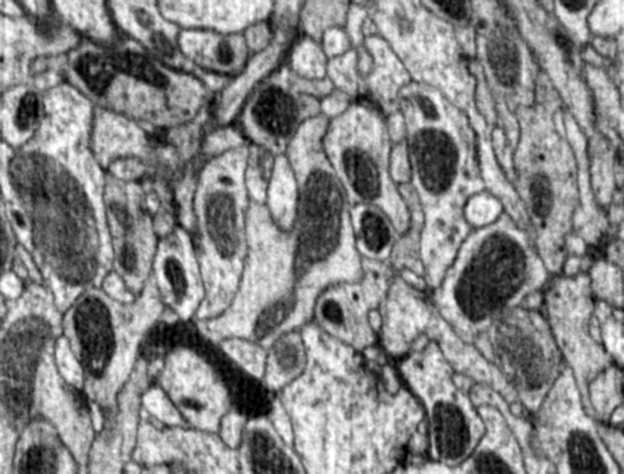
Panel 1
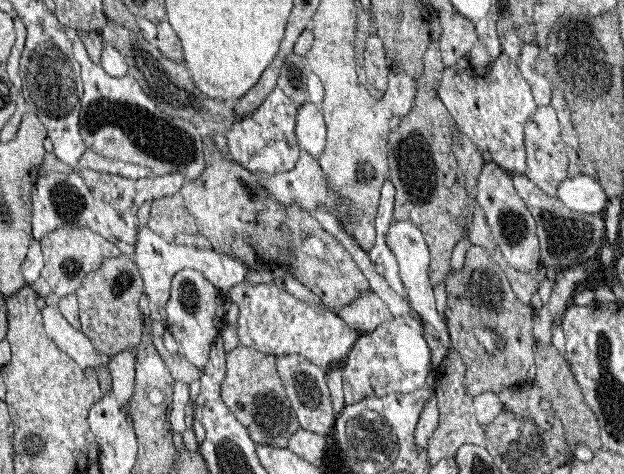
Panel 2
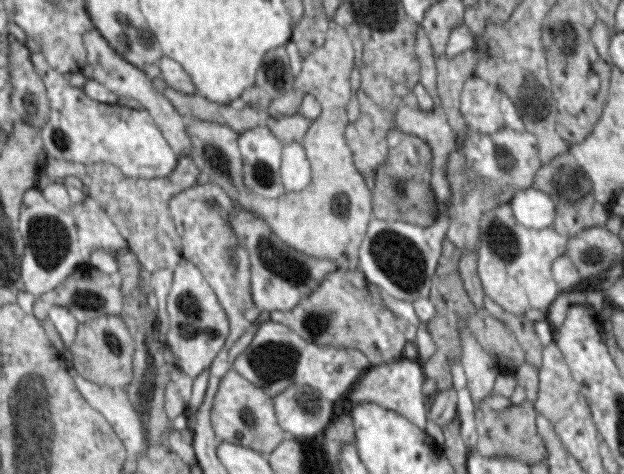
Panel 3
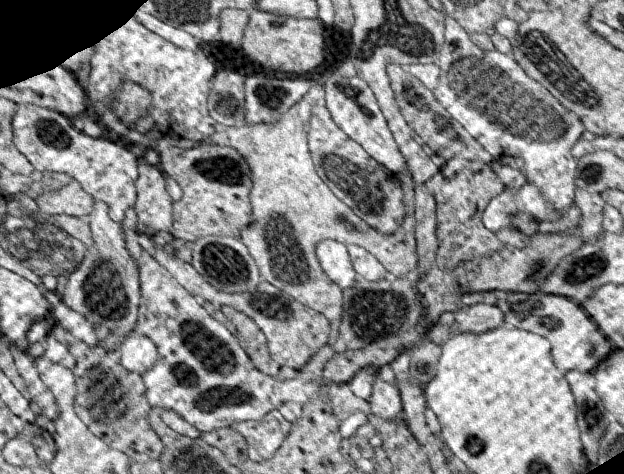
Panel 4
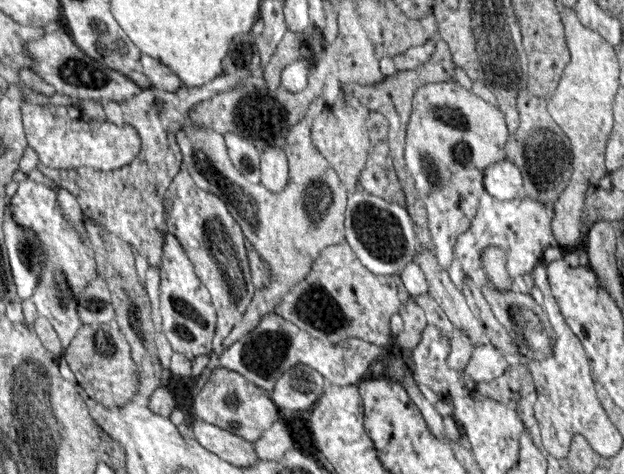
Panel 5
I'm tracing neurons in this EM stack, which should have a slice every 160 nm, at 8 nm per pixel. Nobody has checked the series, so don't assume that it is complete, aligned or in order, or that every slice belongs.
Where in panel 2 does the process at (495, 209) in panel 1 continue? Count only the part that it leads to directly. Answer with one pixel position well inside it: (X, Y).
(584, 195)

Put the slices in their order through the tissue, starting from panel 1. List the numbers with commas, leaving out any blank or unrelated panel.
1, 4, 5, 3, 2

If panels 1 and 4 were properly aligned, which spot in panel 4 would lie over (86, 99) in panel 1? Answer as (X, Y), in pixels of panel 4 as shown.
(536, 221)

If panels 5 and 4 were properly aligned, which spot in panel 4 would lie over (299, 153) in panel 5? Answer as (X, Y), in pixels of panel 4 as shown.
(331, 300)

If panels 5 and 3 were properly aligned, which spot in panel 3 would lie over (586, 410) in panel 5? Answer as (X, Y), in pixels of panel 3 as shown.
(590, 451)

